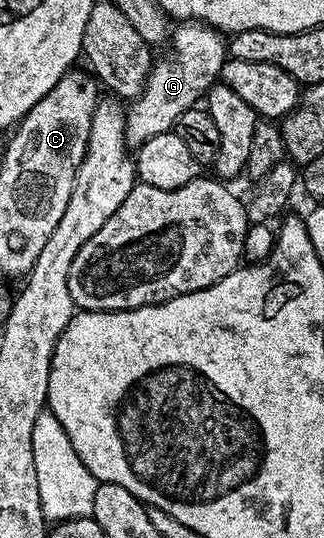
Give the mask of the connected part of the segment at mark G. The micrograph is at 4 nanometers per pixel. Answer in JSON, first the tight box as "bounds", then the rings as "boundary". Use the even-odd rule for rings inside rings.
{"bounds":[124,21,228,148],"boundary":[[[185,21],[177,25],[170,38],[172,58],[164,58],[153,65],[144,90],[131,99],[126,110],[124,140],[129,147],[139,148],[152,136],[166,133],[175,127],[182,112],[193,109],[196,102],[207,95],[211,86],[217,85],[224,63],[228,58],[226,38],[221,31],[204,25],[203,22]]]}

